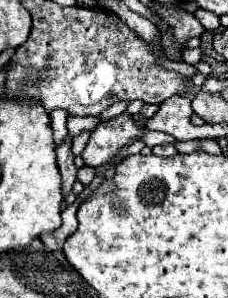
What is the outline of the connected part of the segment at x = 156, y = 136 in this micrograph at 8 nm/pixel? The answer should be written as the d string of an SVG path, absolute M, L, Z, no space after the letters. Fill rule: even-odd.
M128 112L104 120L98 124L98 128L90 134L90 140L82 152L82 160L86 166L102 166L108 164L126 144L140 140L148 148L154 148L156 144L172 144L174 138L170 138L166 132L148 130L138 120L134 120Z

